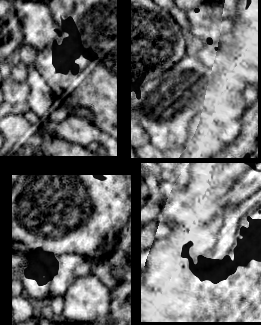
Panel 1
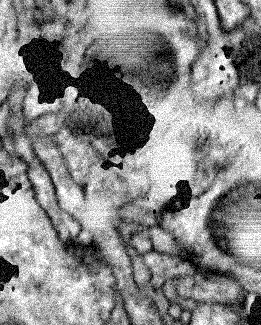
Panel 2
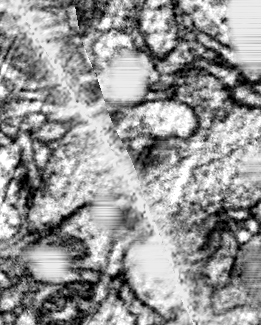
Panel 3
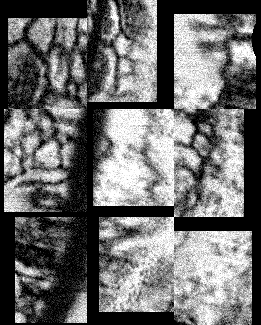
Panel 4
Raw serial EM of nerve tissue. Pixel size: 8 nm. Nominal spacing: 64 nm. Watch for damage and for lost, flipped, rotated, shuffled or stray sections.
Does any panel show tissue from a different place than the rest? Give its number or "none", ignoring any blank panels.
3

